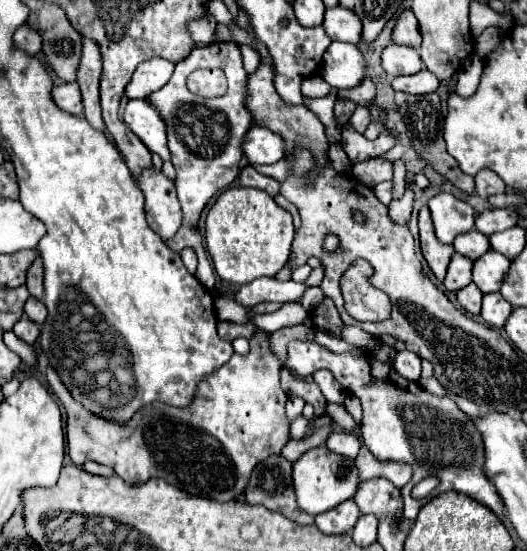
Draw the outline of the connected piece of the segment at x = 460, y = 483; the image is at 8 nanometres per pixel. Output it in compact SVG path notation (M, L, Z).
M289 342L289 360L287 368L297 376L313 374L315 370L331 370L335 380L345 392L351 392L361 400L363 406L363 420L361 420L361 436L365 446L379 458L379 460L403 460L409 462L415 470L411 482L403 486L403 516L407 520L415 520L417 512L429 498L413 500L411 488L425 476L437 474L441 484L431 492L437 496L441 492L453 490L467 494L487 508L491 508L497 516L503 514L501 498L489 480L485 480L483 468L483 450L481 450L481 436L477 436L477 428L469 424L467 414L463 414L451 398L439 398L425 392L419 382L405 380L395 372L395 368L387 362L381 362L371 356L371 352L353 354L343 352L335 354L319 344L313 342Z

